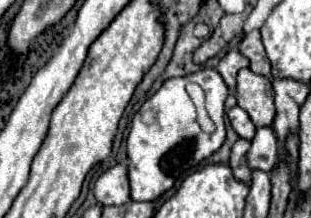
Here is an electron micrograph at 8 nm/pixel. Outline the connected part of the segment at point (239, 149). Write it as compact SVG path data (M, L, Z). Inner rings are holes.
M238 139L236 145L232 147L232 155L230 155L230 169L232 169L234 177L238 181L244 181L246 185L250 185L250 175L252 175L252 171L248 169L248 163L246 163L248 147L250 147L250 141Z

